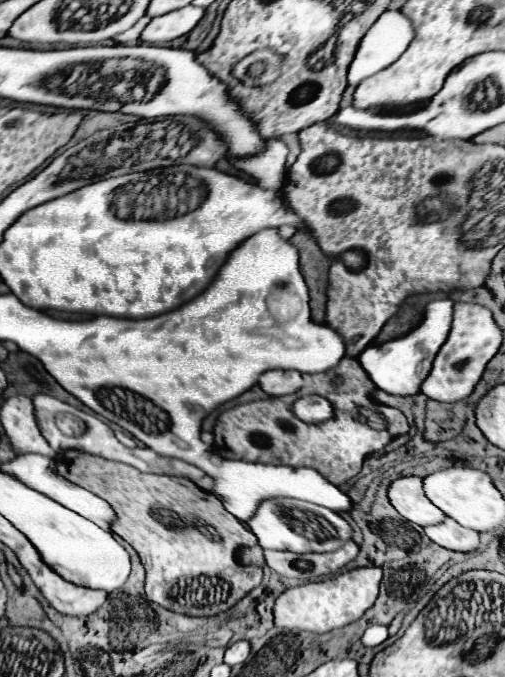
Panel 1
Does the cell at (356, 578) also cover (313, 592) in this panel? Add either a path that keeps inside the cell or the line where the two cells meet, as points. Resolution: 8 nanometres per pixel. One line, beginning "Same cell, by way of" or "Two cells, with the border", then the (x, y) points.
Same cell, by way of (337, 591)

